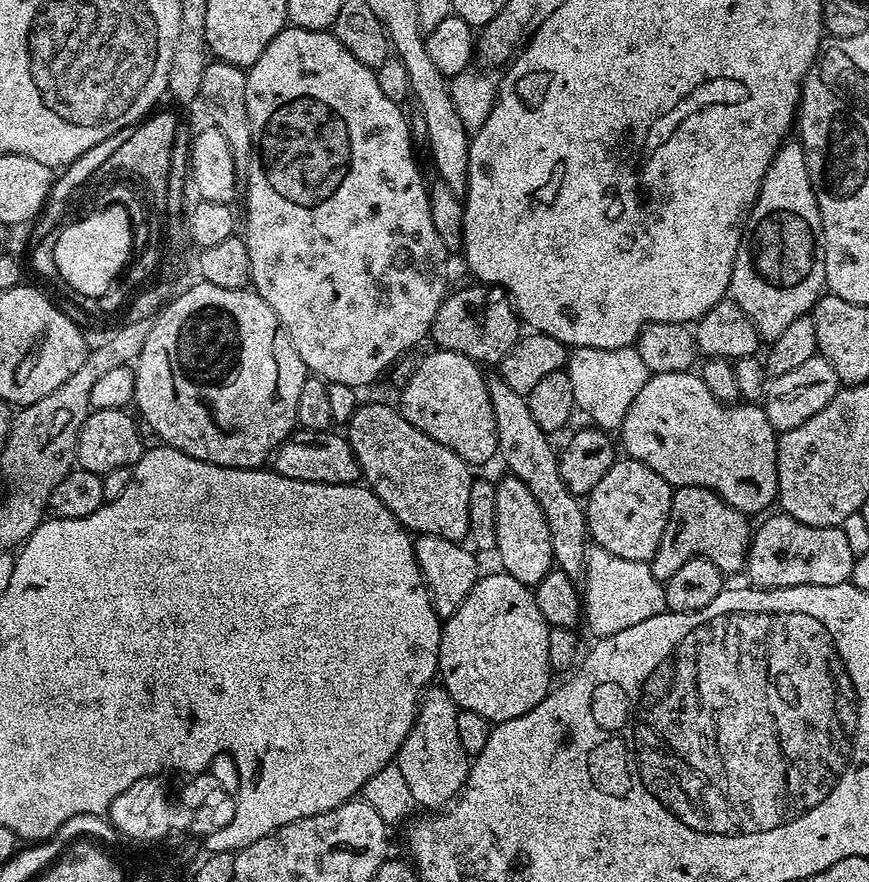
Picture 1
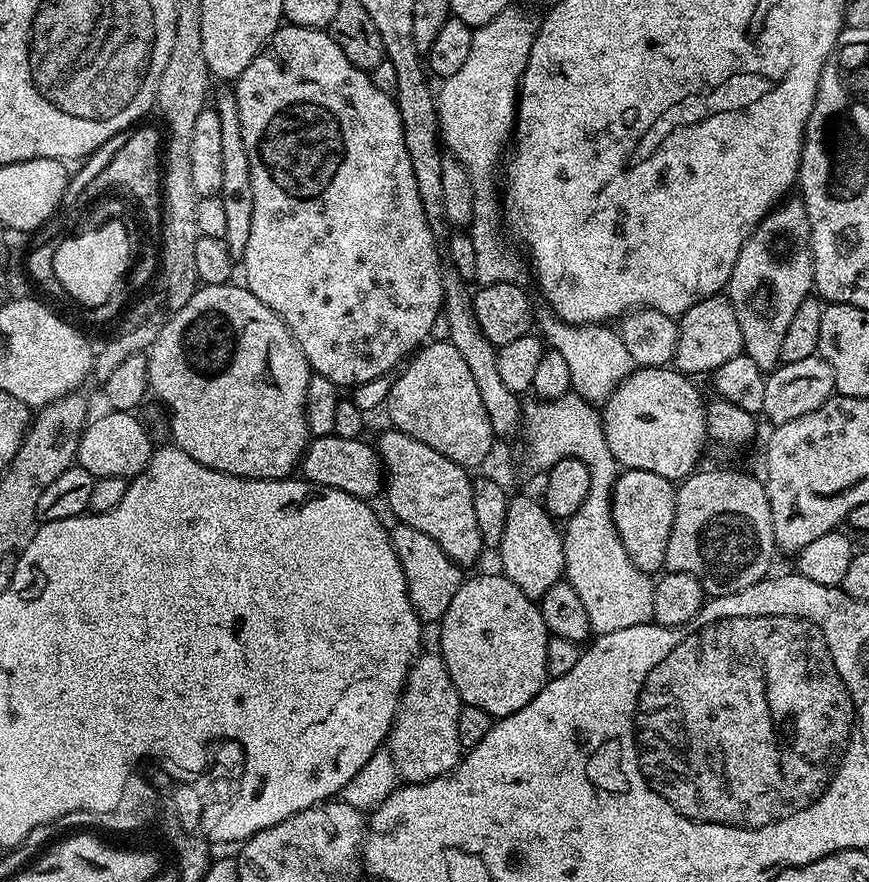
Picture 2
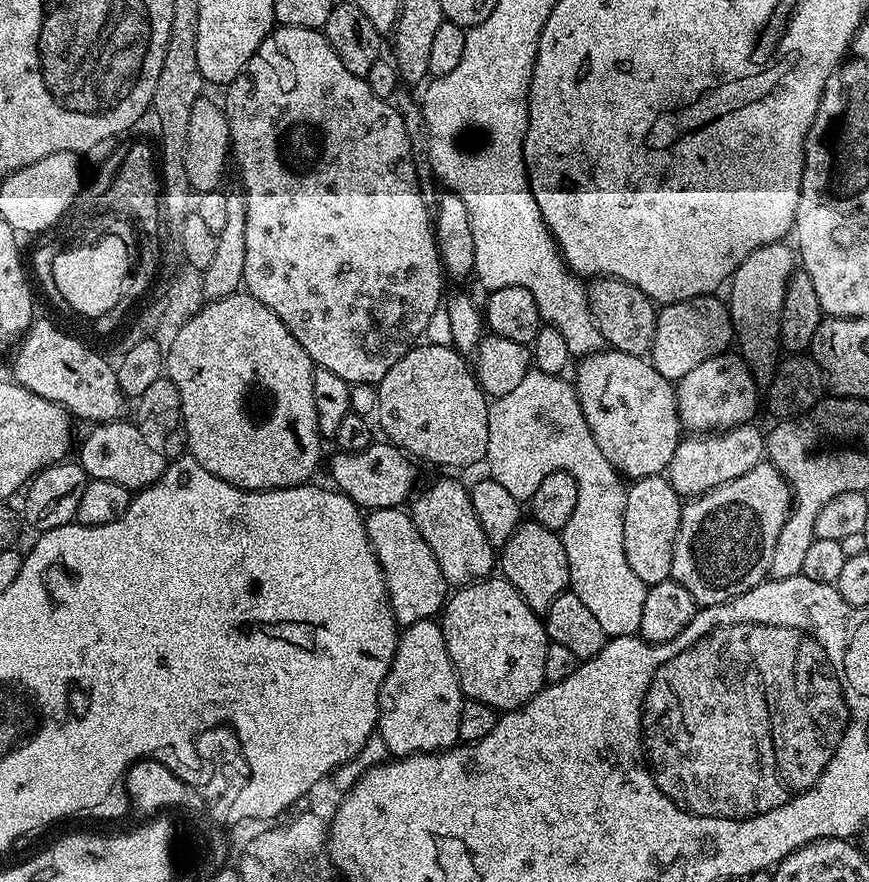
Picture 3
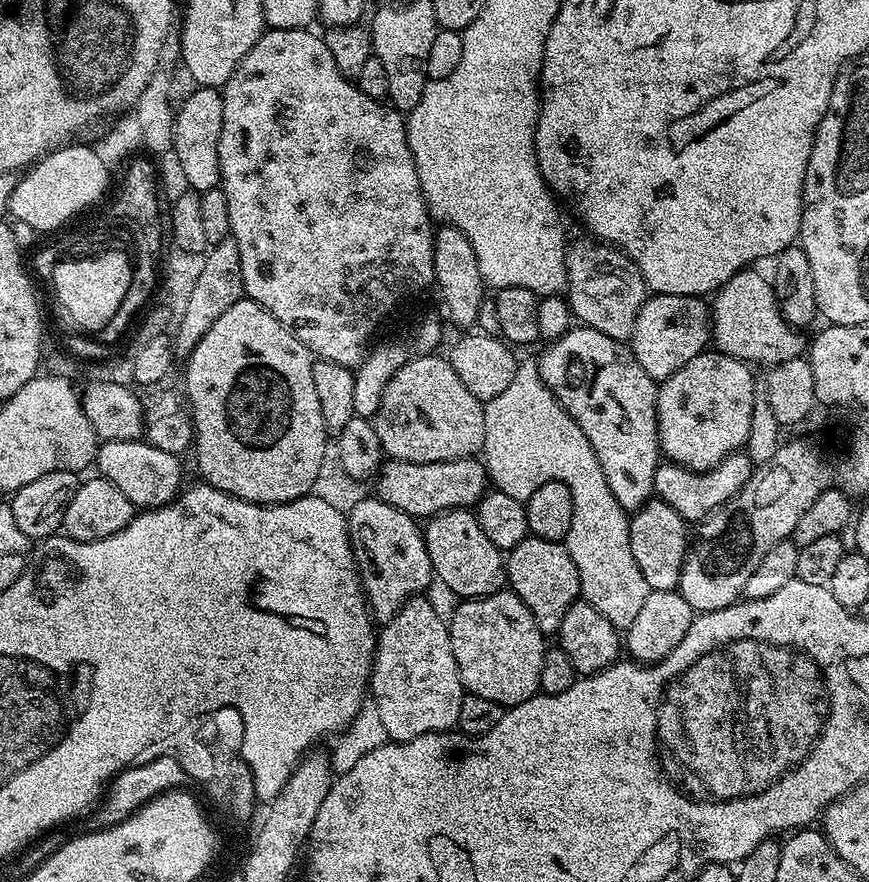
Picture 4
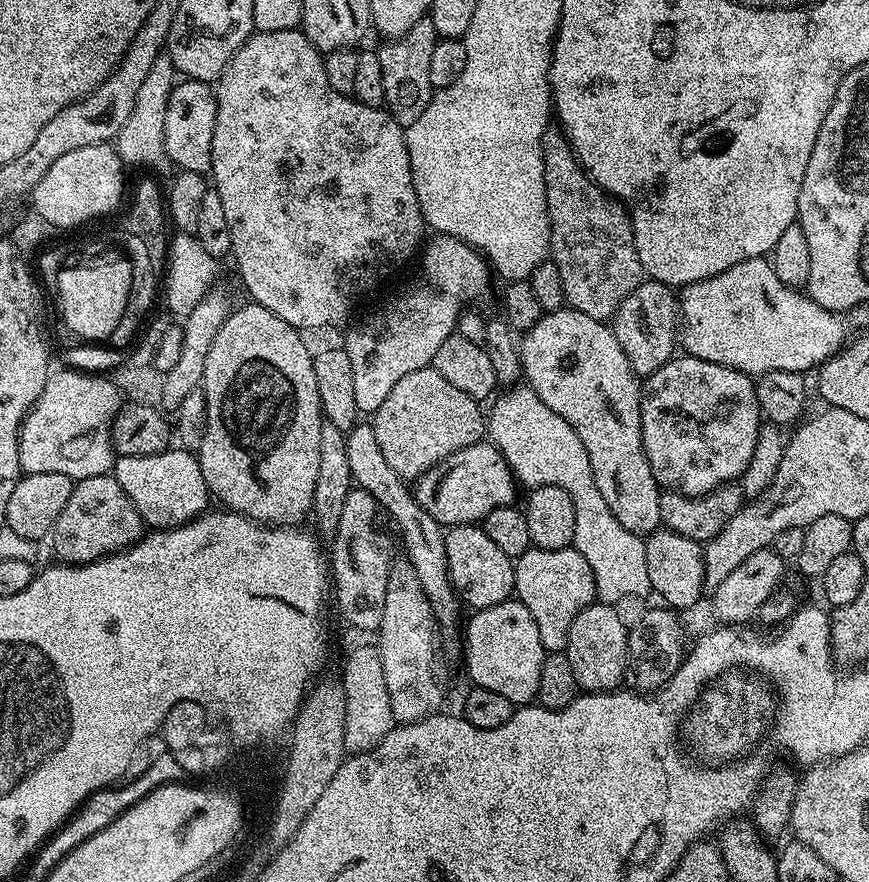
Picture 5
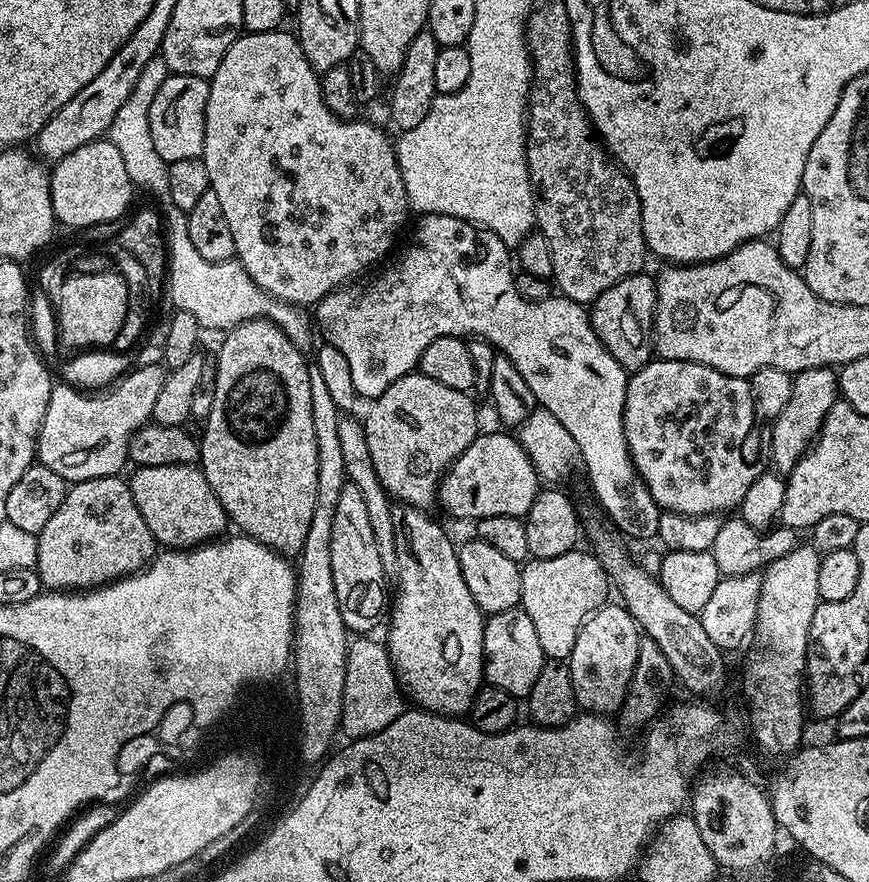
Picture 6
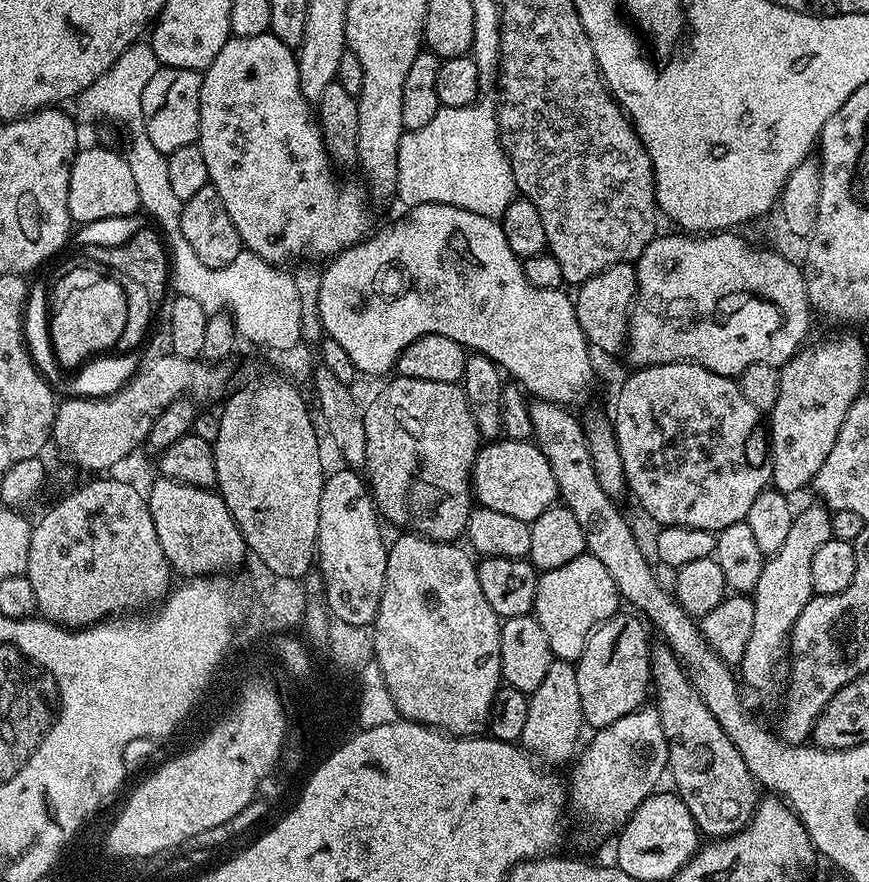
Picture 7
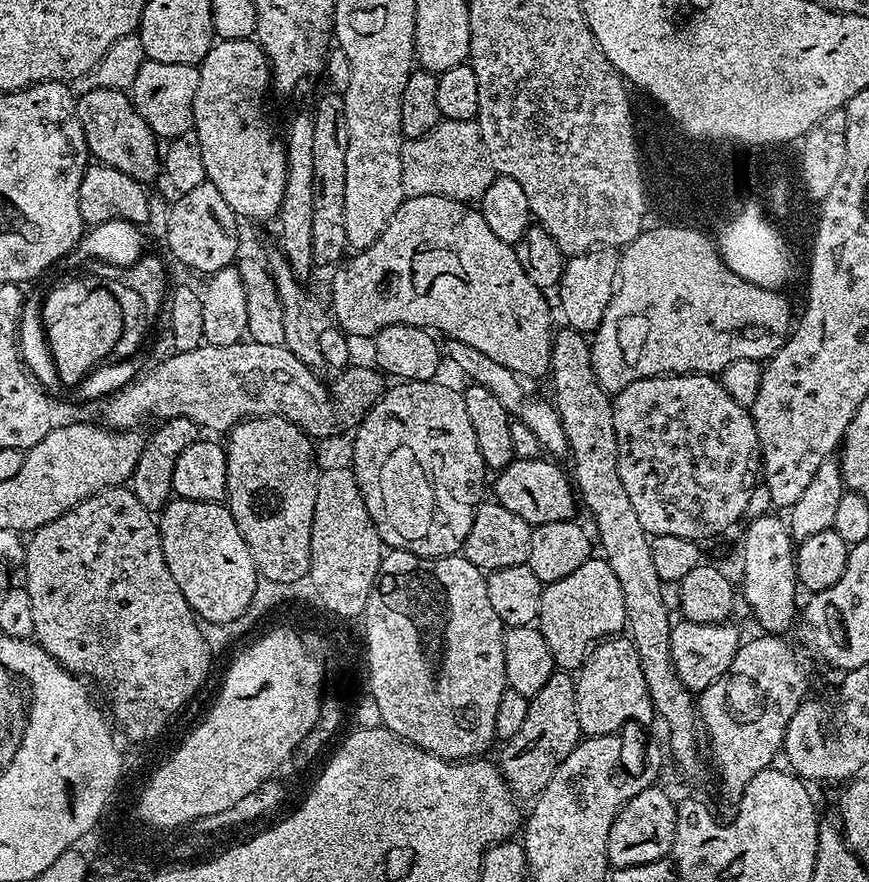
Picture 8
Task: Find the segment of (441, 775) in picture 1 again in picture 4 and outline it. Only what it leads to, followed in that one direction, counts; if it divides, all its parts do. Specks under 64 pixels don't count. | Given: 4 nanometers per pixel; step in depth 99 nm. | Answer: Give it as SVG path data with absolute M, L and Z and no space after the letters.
M427 595L411 596L400 607L398 614L379 629L376 637L376 659L372 661L370 700L382 718L388 740L403 742L431 732L451 732L458 722L458 710L462 710L465 696L464 683L460 681L458 662L454 662L454 646L450 646L448 625L436 613Z

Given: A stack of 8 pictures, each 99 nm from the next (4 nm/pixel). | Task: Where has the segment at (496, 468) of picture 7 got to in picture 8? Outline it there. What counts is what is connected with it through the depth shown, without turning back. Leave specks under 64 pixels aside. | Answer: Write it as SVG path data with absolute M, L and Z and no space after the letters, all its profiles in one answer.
M548 458L513 460L508 467L499 469L497 476L500 477L496 480L495 503L514 510L518 518L522 518L533 526L573 519L577 515L575 512L576 504L578 508L578 496L574 491L574 484L569 473L564 473L556 464L559 463Z

